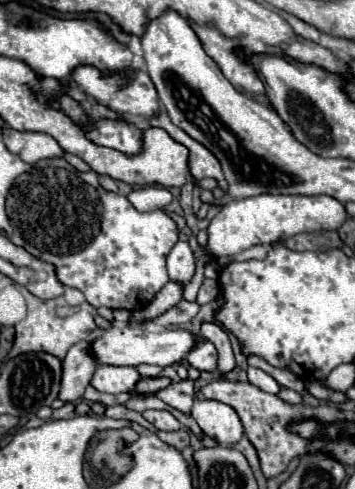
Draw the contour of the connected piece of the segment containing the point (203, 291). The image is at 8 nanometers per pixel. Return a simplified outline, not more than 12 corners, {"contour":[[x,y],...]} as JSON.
{"contour":[[204,279],[196,301],[200,305],[214,301],[218,295],[218,283]]}

